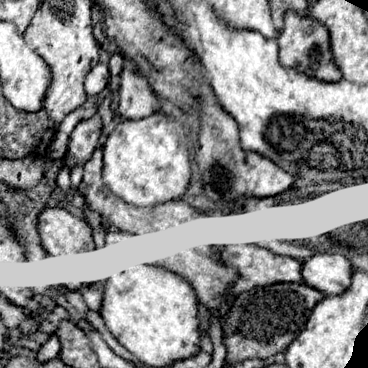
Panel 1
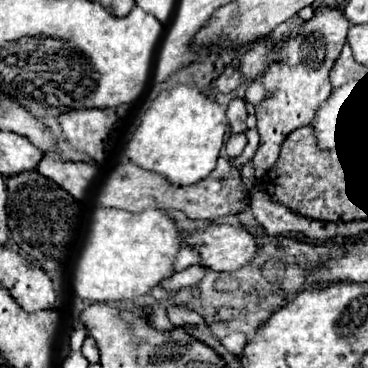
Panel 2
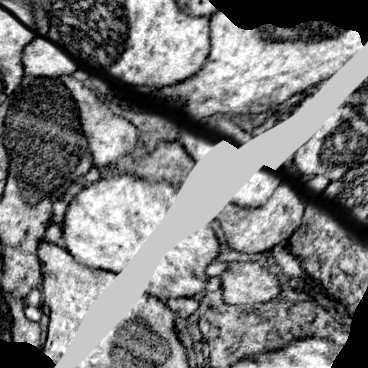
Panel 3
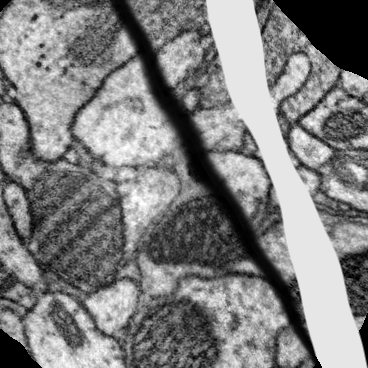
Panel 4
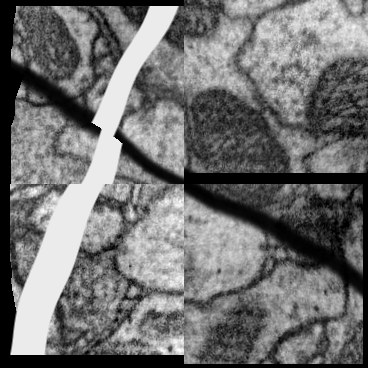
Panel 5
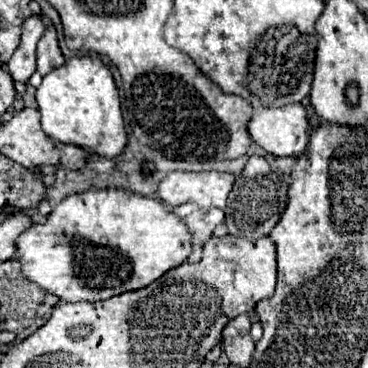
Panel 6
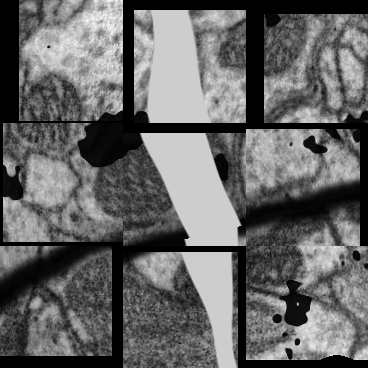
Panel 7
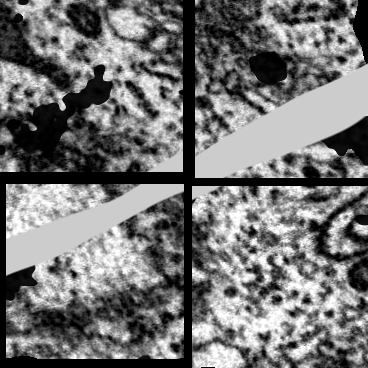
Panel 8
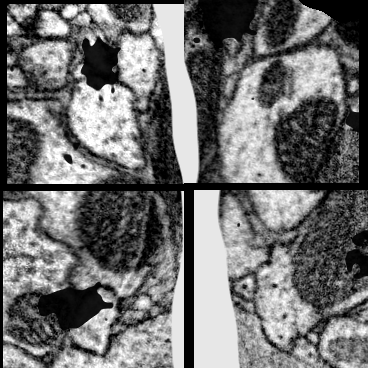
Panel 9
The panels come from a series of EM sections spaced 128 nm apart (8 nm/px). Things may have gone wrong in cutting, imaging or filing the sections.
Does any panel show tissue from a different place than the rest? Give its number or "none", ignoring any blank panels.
8

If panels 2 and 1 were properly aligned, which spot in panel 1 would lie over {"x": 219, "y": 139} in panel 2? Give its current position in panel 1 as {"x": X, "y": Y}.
{"x": 106, "y": 134}

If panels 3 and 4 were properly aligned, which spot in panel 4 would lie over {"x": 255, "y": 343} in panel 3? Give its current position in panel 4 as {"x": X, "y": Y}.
{"x": 154, "y": 10}

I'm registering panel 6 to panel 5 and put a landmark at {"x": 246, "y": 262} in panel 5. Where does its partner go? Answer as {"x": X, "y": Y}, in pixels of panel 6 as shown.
{"x": 180, "y": 254}

